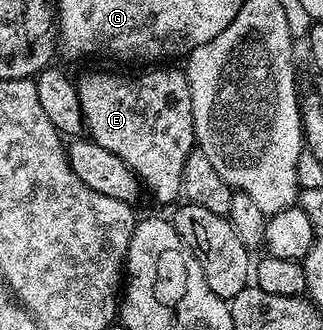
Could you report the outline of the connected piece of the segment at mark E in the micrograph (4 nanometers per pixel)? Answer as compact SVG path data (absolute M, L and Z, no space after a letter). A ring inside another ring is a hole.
M160 67L145 68L148 69L145 73L136 73L133 77L119 77L116 73L84 73L76 81L76 94L91 140L125 161L136 172L147 192L149 189L160 201L172 201L181 196L182 167L196 145L194 111L187 72L183 68L156 68Z

